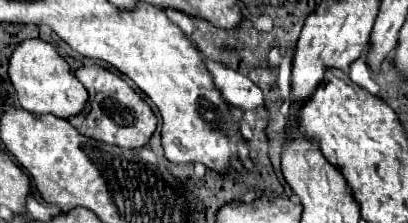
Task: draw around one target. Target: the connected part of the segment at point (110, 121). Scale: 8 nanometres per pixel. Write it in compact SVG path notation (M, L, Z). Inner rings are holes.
M97 64L81 66L77 70L77 78L85 84L89 100L85 102L87 106L79 114L69 118L69 122L73 122L73 126L81 134L105 144L115 144L131 150L143 148L149 142L151 134L157 128L157 118L149 108L149 104L125 80L121 80L115 72Z

